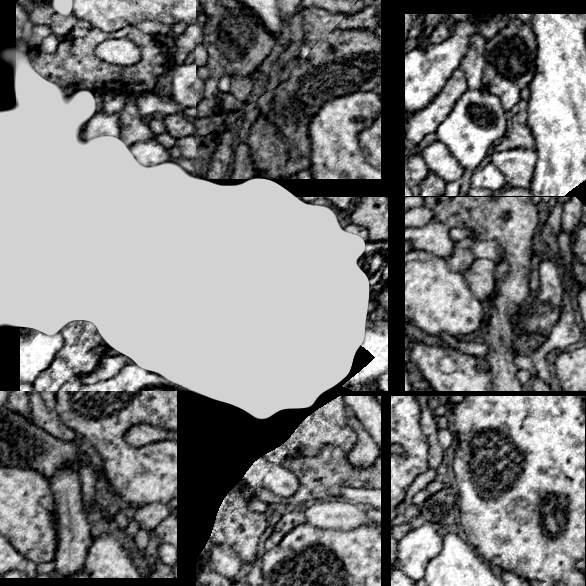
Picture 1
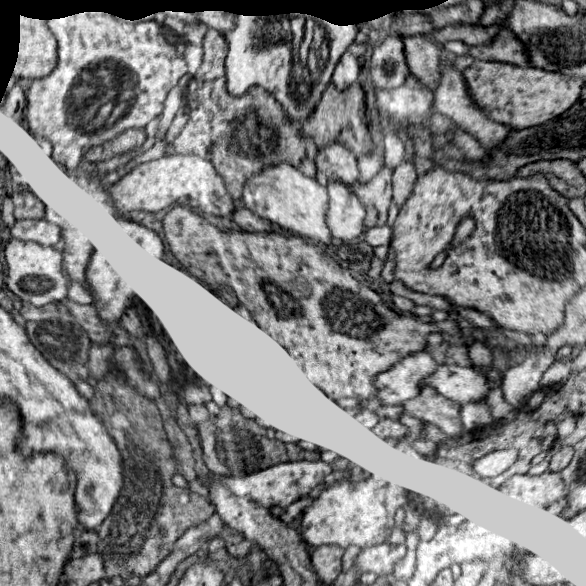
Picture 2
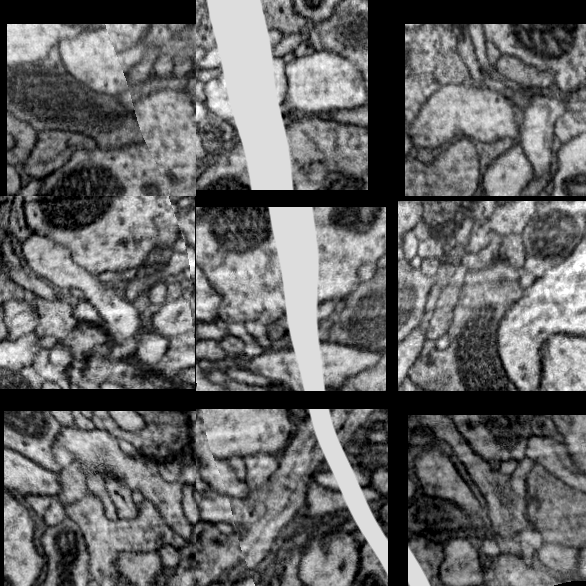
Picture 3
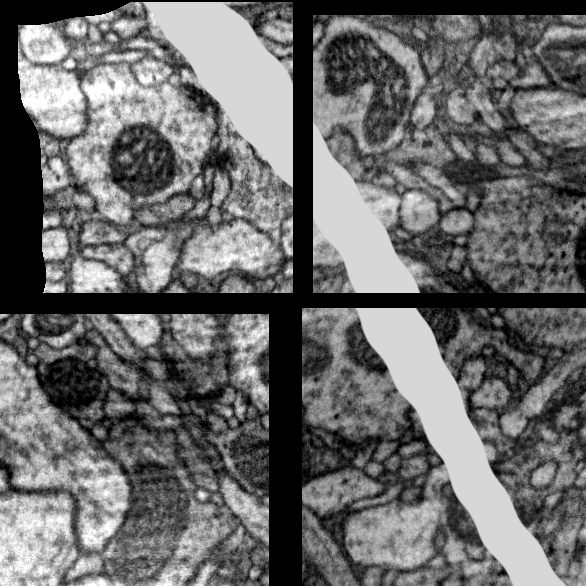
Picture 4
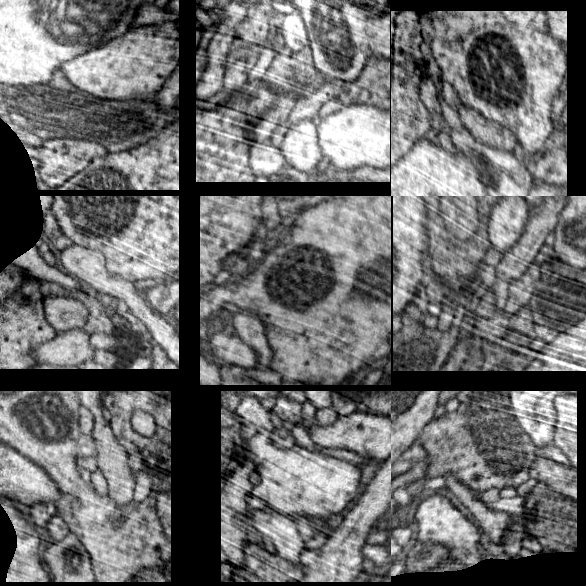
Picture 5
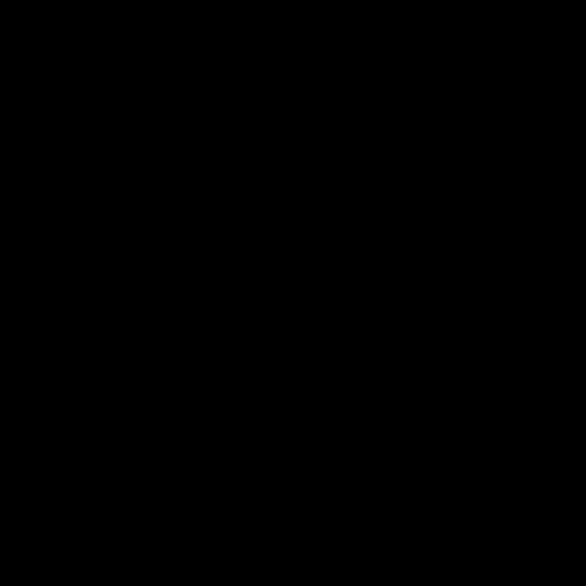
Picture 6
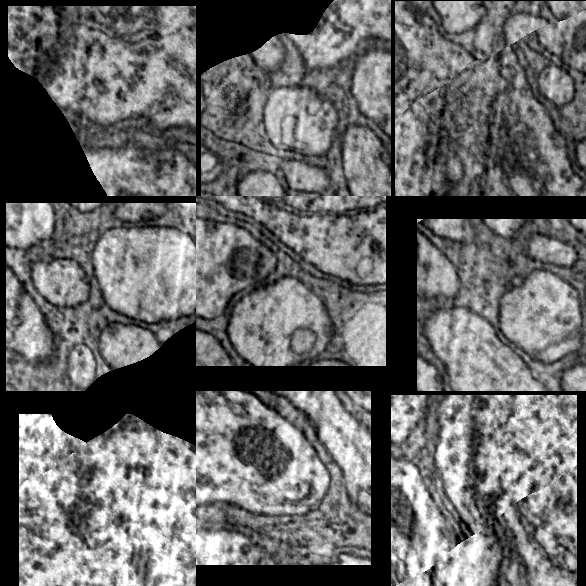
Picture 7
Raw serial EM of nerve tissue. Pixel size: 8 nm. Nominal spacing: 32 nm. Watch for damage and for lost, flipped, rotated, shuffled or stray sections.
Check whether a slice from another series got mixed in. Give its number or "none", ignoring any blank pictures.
7

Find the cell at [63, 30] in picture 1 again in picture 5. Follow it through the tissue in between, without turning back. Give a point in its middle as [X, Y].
[87, 419]

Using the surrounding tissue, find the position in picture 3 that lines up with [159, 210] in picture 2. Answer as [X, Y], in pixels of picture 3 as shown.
[481, 140]

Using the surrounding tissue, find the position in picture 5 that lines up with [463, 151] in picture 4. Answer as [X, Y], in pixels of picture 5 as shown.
[254, 75]

